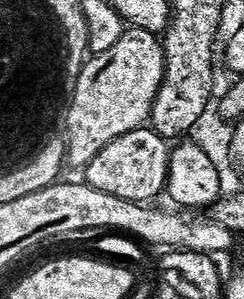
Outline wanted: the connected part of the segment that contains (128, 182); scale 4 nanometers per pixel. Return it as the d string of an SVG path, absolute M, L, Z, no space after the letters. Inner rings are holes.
M131 131L110 141L110 145L106 145L106 149L90 161L86 168L86 182L102 193L110 193L110 197L122 197L126 201L148 205L165 194L171 160L169 140L162 138L157 131Z

